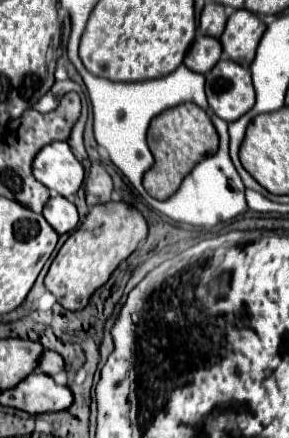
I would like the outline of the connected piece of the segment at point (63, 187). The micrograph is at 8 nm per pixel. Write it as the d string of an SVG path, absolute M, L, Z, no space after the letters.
M56 141L38 151L32 163L32 175L50 191L72 197L84 181L84 167L72 155L66 141Z

